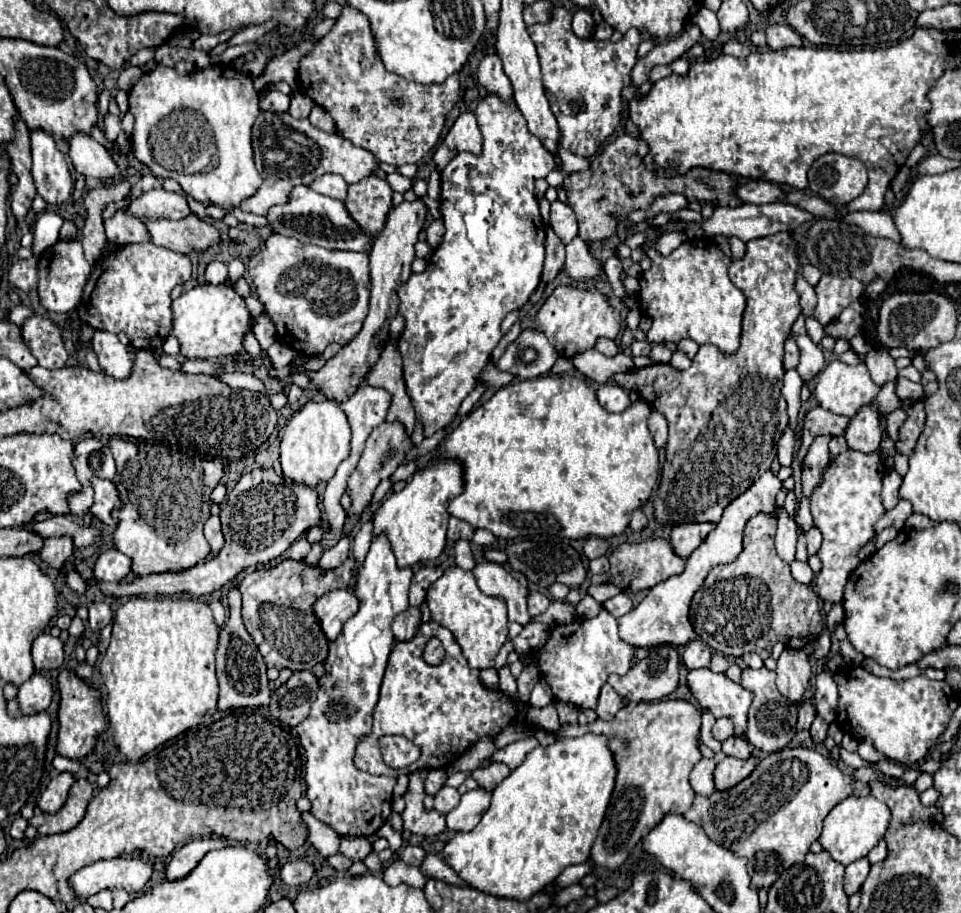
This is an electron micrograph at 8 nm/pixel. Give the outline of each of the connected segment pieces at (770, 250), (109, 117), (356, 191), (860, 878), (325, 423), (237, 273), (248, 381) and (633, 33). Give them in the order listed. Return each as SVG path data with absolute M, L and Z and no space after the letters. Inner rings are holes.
M778 232L778 234L772 234L772 236L766 236L766 238L758 238L758 240L750 240L746 244L746 256L742 260L734 260L732 266L730 266L730 280L746 294L748 298L748 304L746 304L746 310L744 310L744 322L742 322L742 342L740 342L740 348L736 354L732 356L724 356L716 346L702 346L698 350L698 354L692 358L692 366L688 370L678 370L678 368L672 368L670 364L652 364L652 366L646 366L646 368L632 368L630 372L618 372L612 376L612 380L622 386L624 390L634 390L640 394L640 398L644 402L648 402L650 410L658 410L660 414L664 414L666 422L668 422L668 444L666 444L666 462L662 466L662 472L660 472L660 484L656 488L656 494L654 494L654 520L658 520L664 528L666 526L678 526L680 522L682 524L692 524L692 522L718 522L722 518L722 512L724 508L736 500L746 488L750 488L766 470L770 470L770 464L772 460L776 458L776 440L780 438L782 430L786 428L786 400L782 398L780 394L780 388L782 388L782 374L784 374L784 368L782 368L782 354L784 354L784 342L786 338L790 336L790 330L792 330L792 324L794 320L800 316L802 308L800 308L800 302L798 302L798 294L794 292L794 282L796 282L796 274L798 274L798 258L796 258L796 244L794 240L790 238L788 232Z
M106 114L104 116L104 124L106 124L106 136L110 136L110 140L116 140L116 136L120 134L122 130L122 124L120 124L120 116L114 116L114 114Z
M378 176L364 178L358 184L348 186L348 196L344 206L350 218L370 236L376 236L384 224L386 216L392 208L392 188L386 180Z
M858 858L852 864L848 864L846 866L846 876L844 876L844 890L846 890L846 894L854 894L862 886L862 882L866 880L868 872L870 872L868 858Z
M330 400L306 402L300 410L296 410L290 416L280 440L280 464L284 478L290 478L306 486L328 482L334 476L340 462L348 458L348 454L350 454L350 424L342 408Z
M234 258L234 260L228 264L228 280L226 280L224 284L234 286L234 284L236 284L236 280L240 280L240 278L242 278L242 274L244 274L244 264L242 264L242 260L240 260L240 258Z
M236 370L236 372L222 372L218 374L218 380L222 380L224 384L228 384L230 388L234 390L240 390L240 388L246 388L246 390L258 390L258 392L264 392L264 384L250 372L242 372L242 370Z
M554 6L554 14L546 24L528 28L536 44L542 82L550 108L558 120L562 146L576 156L596 156L600 146L616 132L622 120L622 88L630 84L630 70L636 64L636 50L642 42L638 30L628 30L622 40L580 40L572 32L572 14L566 8Z

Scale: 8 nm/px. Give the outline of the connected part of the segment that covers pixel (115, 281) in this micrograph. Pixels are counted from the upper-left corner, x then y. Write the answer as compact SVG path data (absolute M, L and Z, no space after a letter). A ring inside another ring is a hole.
M150 242L136 246L138 256L98 260L94 264L94 272L78 306L78 316L96 330L108 330L114 334L126 332L130 344L138 350L156 350L162 346L172 324L170 292L174 286L184 284L190 278L192 262L184 254L154 246Z

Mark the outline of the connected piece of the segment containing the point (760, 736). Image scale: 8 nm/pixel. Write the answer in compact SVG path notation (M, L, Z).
M762 666L760 670L746 668L742 672L742 686L746 686L748 690L754 692L754 700L752 700L750 714L748 714L748 732L744 738L754 748L768 752L768 754L782 750L796 736L796 716L798 716L798 704L786 700L778 692L774 680L776 680L776 672L768 670L766 666Z

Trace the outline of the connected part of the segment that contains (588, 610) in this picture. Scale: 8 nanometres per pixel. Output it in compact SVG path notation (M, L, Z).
M584 596L576 606L576 612L580 618L594 618L594 614L598 614L600 610L602 610L602 604L594 602L594 598L590 596Z

